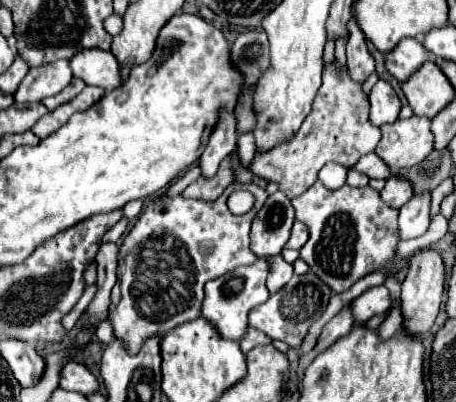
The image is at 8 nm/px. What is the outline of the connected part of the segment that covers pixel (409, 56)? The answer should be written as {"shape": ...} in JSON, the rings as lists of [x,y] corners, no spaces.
{"shape":[[[402,40],[392,52],[386,54],[386,66],[388,72],[398,78],[400,82],[406,82],[424,62],[434,60],[432,52],[428,52],[424,48],[424,44],[420,44],[418,40]]]}

